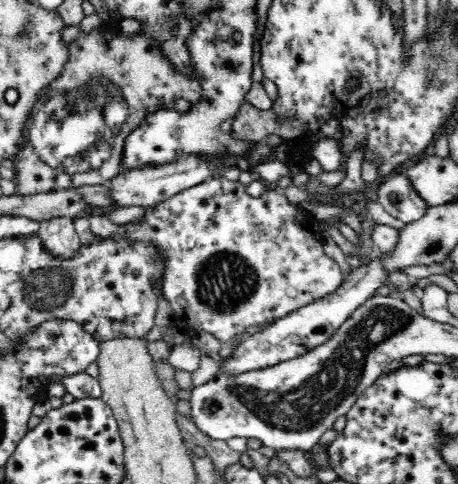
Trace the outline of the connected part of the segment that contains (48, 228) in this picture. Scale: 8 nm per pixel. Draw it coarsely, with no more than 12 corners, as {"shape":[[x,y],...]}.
{"shape":[[73,218],[40,223],[40,245],[49,256],[75,258],[81,243]]}

